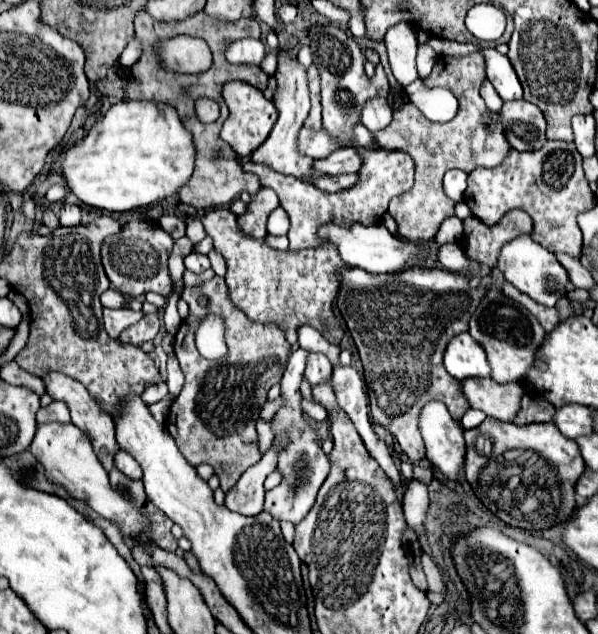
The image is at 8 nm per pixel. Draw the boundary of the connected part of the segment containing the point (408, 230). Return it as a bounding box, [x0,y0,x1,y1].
[373,53,513,241]

